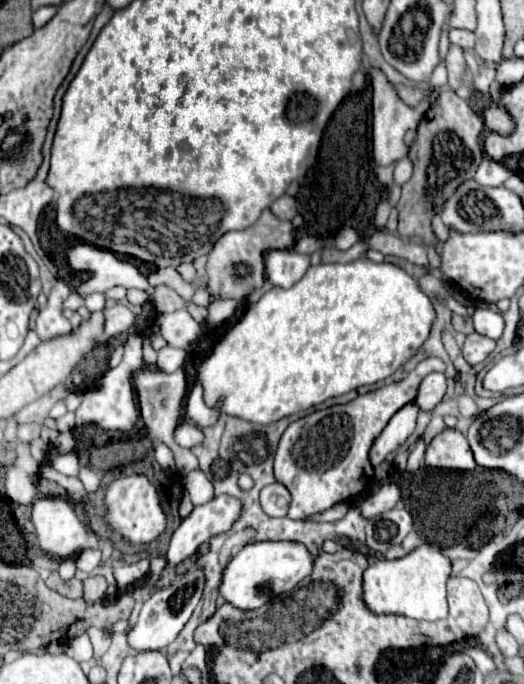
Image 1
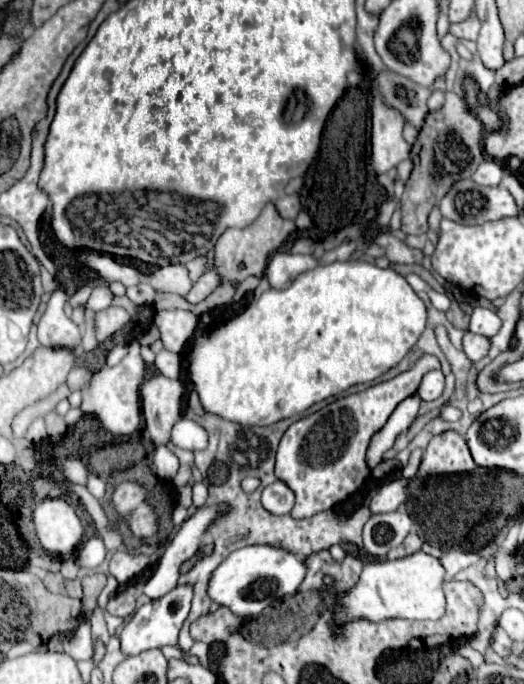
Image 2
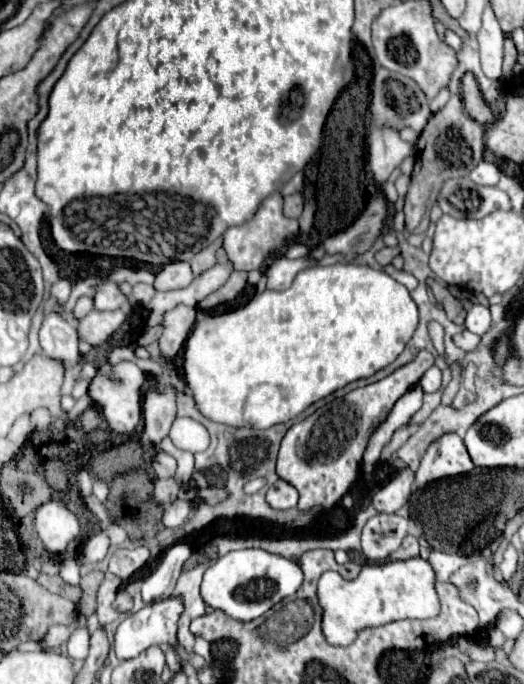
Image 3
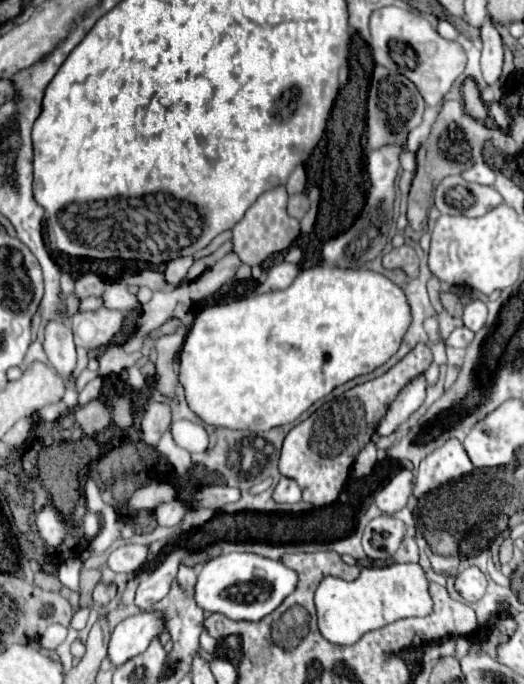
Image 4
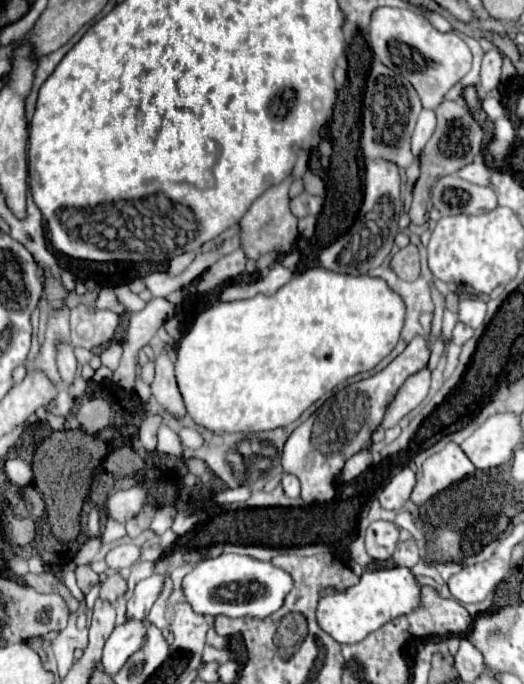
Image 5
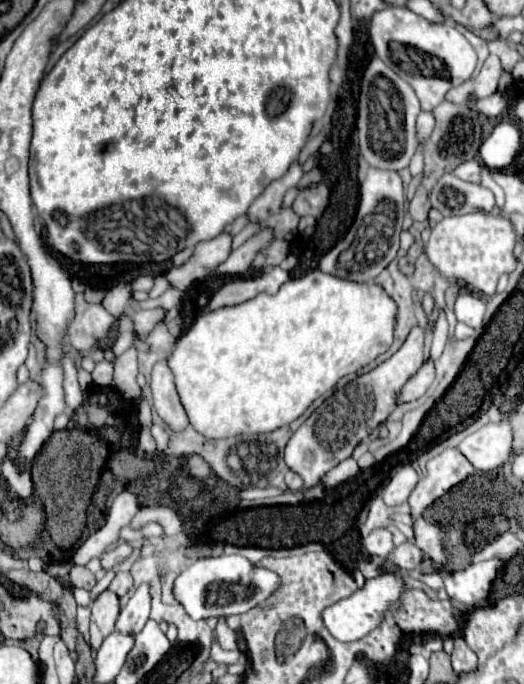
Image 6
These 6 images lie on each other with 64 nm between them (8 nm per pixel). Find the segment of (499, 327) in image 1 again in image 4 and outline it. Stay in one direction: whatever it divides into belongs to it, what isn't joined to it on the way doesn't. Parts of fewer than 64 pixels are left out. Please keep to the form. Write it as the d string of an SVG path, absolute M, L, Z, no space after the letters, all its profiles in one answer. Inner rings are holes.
M474 300L474 302L470 302L470 304L464 306L462 322L464 322L464 326L468 326L470 330L478 332L478 330L484 326L484 322L486 322L486 314L488 314L486 304L480 302L480 300Z

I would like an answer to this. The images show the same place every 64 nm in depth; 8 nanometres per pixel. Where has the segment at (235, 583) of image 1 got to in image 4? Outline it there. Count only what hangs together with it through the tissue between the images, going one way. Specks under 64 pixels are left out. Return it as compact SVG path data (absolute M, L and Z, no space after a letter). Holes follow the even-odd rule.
M232 552L212 558L200 568L194 584L194 600L204 612L220 612L232 620L262 620L294 592L296 584L296 572L280 564L280 560Z

